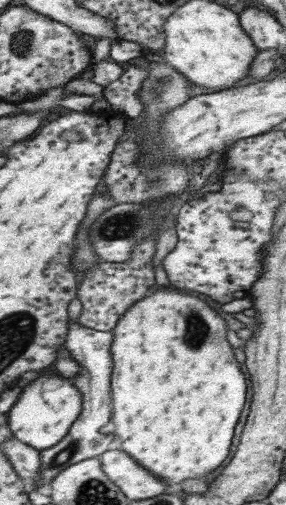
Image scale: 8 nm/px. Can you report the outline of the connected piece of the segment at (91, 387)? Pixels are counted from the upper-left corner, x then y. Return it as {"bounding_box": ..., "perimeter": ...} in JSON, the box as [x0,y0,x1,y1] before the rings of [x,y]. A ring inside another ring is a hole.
{"bounding_box":[29,322,115,489],"perimeter":[[[72,322],[68,326],[67,346],[76,362],[80,362],[82,371],[73,379],[75,388],[84,396],[84,409],[80,417],[72,425],[71,432],[62,442],[54,448],[42,451],[42,478],[32,484],[29,489],[36,489],[44,484],[51,483],[56,476],[74,466],[77,462],[99,457],[110,450],[112,438],[115,435],[111,428],[113,417],[112,372],[114,372],[114,357],[112,357],[112,344],[114,344],[113,331],[104,332],[82,326],[79,322]]]}

